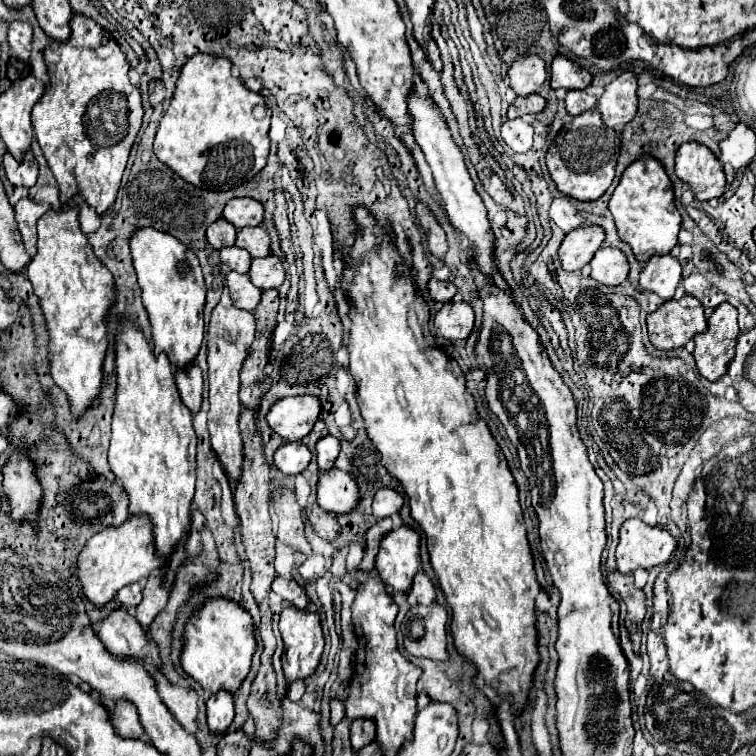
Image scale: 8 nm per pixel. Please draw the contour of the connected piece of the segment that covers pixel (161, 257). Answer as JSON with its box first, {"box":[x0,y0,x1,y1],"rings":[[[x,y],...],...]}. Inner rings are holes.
{"box":[130,228,206,368],"rings":[[[136,228],[136,232],[130,236],[130,254],[132,254],[136,274],[138,274],[138,284],[142,288],[142,302],[144,302],[144,308],[146,308],[146,312],[150,316],[150,324],[152,324],[154,352],[168,354],[174,368],[184,368],[184,366],[192,364],[200,350],[202,336],[204,336],[202,310],[204,310],[204,296],[206,296],[204,276],[202,276],[202,268],[200,268],[196,254],[188,246],[184,246],[180,240],[168,236],[166,232],[160,232],[156,228]],[[182,260],[186,260],[190,264],[188,274],[178,274],[176,266]]]}

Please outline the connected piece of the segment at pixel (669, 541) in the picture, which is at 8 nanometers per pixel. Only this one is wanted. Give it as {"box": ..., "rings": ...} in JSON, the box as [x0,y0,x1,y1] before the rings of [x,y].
{"box":[616,518,676,574],"rings":[[[630,518],[620,528],[620,542],[616,548],[616,564],[622,574],[632,574],[638,568],[650,570],[654,566],[662,566],[670,560],[672,552],[676,548],[676,540],[658,526],[646,526],[640,518]]]}

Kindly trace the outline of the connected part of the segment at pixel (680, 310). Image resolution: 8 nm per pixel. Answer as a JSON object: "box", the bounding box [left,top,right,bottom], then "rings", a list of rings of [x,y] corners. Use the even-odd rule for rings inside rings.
{"box":[646,294,708,350],"rings":[[[688,294],[680,300],[664,302],[656,312],[648,314],[646,324],[650,342],[658,350],[682,348],[696,334],[702,334],[708,328],[704,306]]]}

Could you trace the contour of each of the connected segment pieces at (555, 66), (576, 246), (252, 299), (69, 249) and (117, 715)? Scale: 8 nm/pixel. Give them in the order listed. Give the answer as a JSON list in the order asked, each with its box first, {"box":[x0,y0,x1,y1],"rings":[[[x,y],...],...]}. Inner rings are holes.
[{"box":[550,56,592,88],"rings":[[[556,56],[552,62],[552,78],[550,78],[550,86],[552,88],[586,88],[592,82],[592,74],[584,68],[580,68],[578,64],[570,62],[564,56]]]},{"box":[558,226,604,272],"rings":[[[580,226],[566,234],[558,248],[562,268],[576,272],[586,266],[604,240],[604,230],[598,226]]]},{"box":[226,272,262,310],"rings":[[[228,272],[226,274],[226,286],[230,290],[232,302],[242,308],[242,310],[254,310],[256,304],[260,302],[262,290],[256,288],[250,280],[248,274],[238,274],[238,272]]]},{"box":[26,208,114,416],"rings":[[[50,208],[38,220],[36,248],[26,272],[48,322],[50,374],[68,394],[72,414],[80,416],[96,400],[102,384],[102,362],[108,344],[104,316],[114,300],[114,278],[94,256],[86,234],[80,230],[76,208]]]},{"box":[112,700,144,738],"rings":[[[118,700],[116,702],[112,724],[114,724],[114,730],[122,738],[142,738],[144,736],[144,728],[140,726],[138,712],[128,700]]]}]

